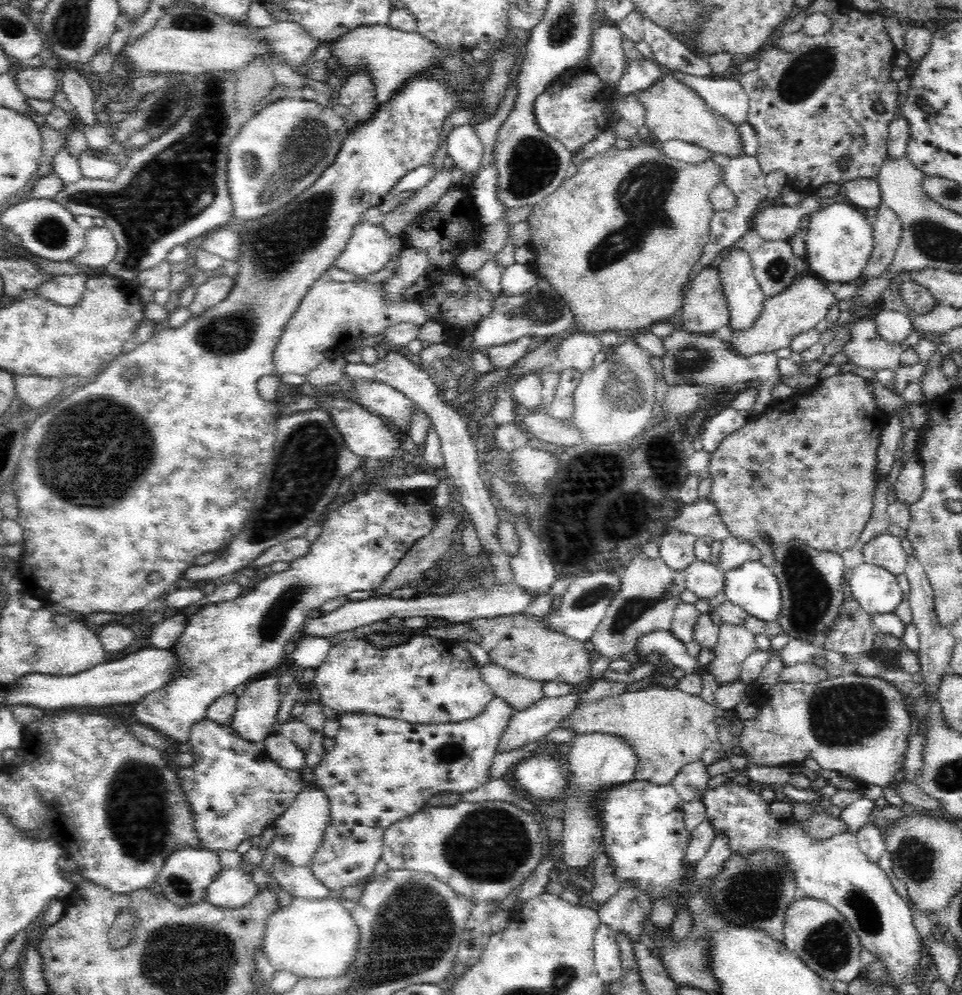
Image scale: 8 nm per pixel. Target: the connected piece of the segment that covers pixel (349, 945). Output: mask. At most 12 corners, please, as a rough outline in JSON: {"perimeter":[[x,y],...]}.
{"perimeter":[[294,897],[265,925],[275,970],[344,976],[358,926],[341,900]]}

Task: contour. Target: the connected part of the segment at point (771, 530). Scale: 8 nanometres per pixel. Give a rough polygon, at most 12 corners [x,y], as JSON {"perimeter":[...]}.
{"perimeter":[[854,373],[749,419],[709,501],[772,554],[850,550],[889,417]]}

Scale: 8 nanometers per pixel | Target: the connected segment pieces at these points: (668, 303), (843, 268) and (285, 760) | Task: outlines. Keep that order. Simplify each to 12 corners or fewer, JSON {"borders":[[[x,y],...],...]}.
{"borders":[[[614,145],[526,220],[565,334],[682,308],[714,160]],[[841,199],[811,214],[807,267],[829,285],[863,276],[873,222]],[[272,733],[268,757],[282,768],[300,771],[305,752],[289,738]]]}

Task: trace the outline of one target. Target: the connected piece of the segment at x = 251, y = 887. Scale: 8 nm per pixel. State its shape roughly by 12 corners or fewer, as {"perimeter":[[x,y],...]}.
{"perimeter":[[240,868],[223,869],[205,899],[242,908],[260,893]]}

